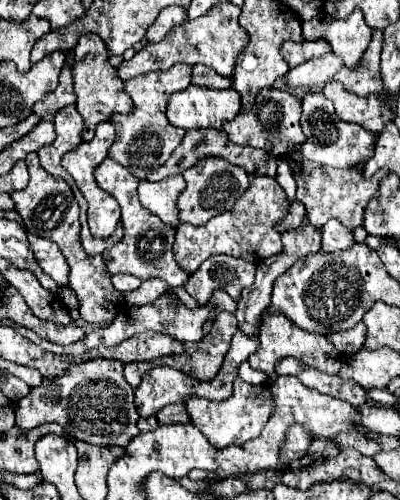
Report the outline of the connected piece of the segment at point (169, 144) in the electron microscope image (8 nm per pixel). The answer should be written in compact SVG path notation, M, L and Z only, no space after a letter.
M176 64L166 72L148 72L142 76L134 76L126 82L126 92L134 100L134 110L130 114L114 114L110 122L116 126L116 140L110 146L110 158L128 168L136 178L144 180L146 174L162 166L170 154L180 144L184 130L176 128L166 118L166 106L174 92L190 86L192 70L188 64Z

